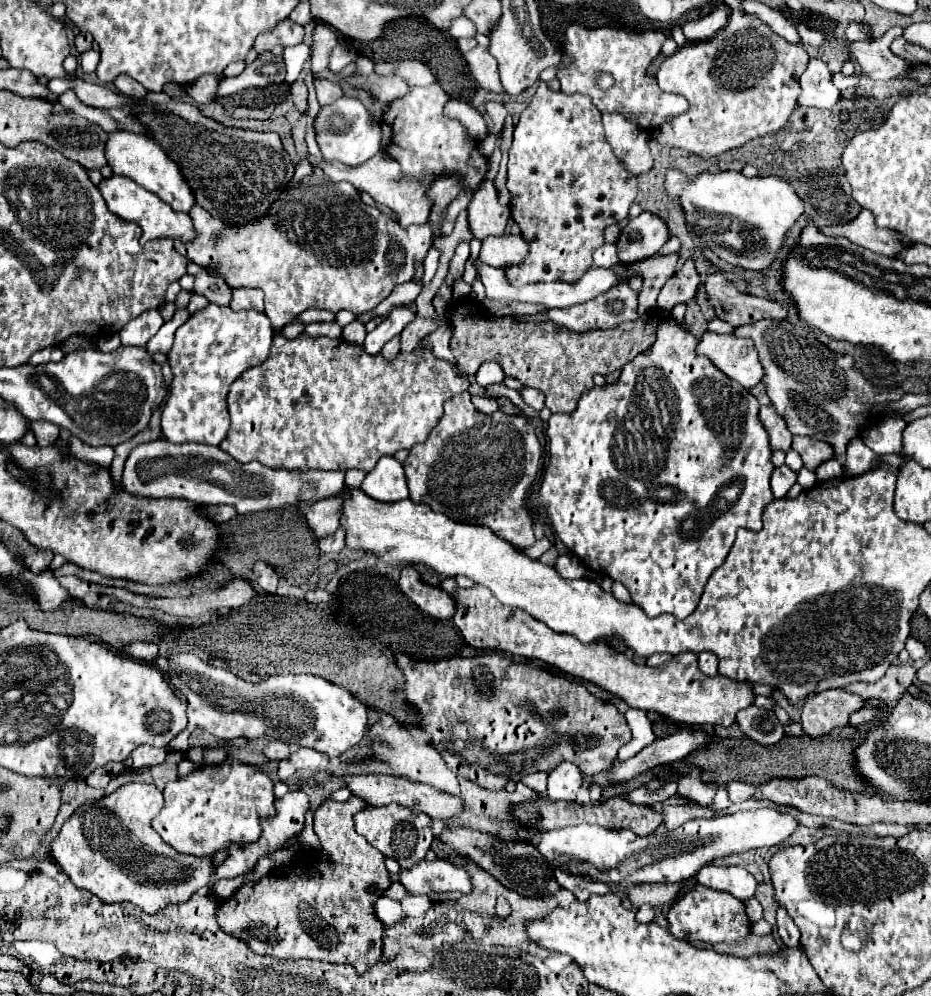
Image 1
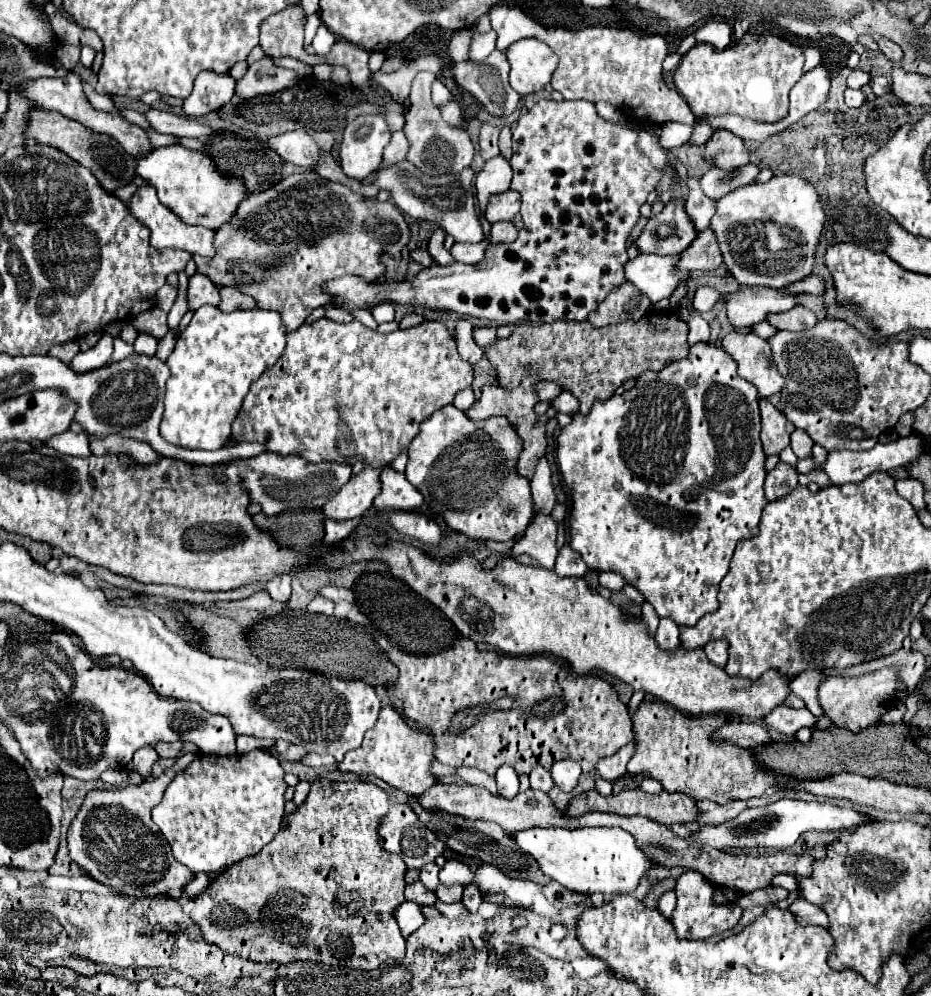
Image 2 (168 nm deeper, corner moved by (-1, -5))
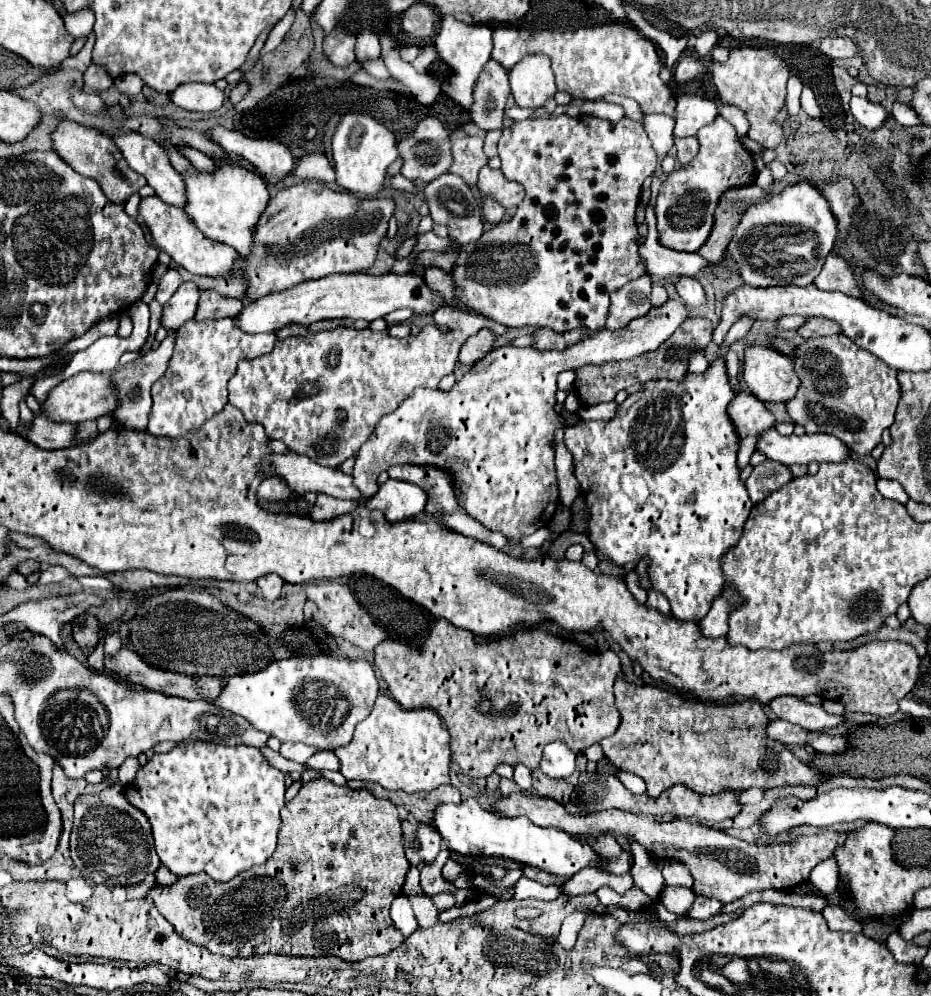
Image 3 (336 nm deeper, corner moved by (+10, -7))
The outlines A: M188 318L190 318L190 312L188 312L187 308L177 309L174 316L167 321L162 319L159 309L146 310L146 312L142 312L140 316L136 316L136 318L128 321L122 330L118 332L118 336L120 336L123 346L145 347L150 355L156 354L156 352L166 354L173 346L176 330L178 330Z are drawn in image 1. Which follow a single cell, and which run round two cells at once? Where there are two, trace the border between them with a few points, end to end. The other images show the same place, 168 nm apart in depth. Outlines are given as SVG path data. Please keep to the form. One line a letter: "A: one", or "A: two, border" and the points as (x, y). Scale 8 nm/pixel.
A: two, border (164, 320), (147, 340), (145, 347)

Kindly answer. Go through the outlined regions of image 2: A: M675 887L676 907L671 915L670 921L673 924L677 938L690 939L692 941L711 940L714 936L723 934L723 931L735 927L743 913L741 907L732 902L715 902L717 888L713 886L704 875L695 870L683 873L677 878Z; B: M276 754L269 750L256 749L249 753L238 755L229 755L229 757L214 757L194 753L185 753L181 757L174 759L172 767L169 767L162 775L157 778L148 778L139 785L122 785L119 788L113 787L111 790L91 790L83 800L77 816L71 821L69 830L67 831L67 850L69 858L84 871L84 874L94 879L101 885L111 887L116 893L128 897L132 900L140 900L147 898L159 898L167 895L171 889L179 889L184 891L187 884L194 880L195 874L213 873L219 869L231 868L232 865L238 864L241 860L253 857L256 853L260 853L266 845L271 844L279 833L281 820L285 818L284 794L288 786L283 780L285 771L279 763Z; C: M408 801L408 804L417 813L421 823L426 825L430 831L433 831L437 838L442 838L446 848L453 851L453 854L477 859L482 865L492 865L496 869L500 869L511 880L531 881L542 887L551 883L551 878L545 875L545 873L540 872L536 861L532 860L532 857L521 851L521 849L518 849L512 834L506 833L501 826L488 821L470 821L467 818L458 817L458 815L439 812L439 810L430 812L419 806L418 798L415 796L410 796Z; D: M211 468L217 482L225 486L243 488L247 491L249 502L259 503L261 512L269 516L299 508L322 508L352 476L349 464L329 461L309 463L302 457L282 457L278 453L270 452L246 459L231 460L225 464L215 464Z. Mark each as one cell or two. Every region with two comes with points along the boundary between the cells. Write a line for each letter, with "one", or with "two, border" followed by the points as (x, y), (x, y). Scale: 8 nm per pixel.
A: one
B: two, border (196, 755), (166, 785), (160, 801), (150, 813), (172, 855), (194, 874)
C: one
D: one

